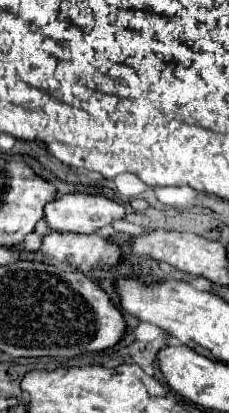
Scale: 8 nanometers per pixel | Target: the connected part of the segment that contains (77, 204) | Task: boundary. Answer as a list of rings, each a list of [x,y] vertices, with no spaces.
[[[64,194],[44,208],[44,220],[56,232],[92,234],[116,218],[124,218],[124,206],[102,194]]]

